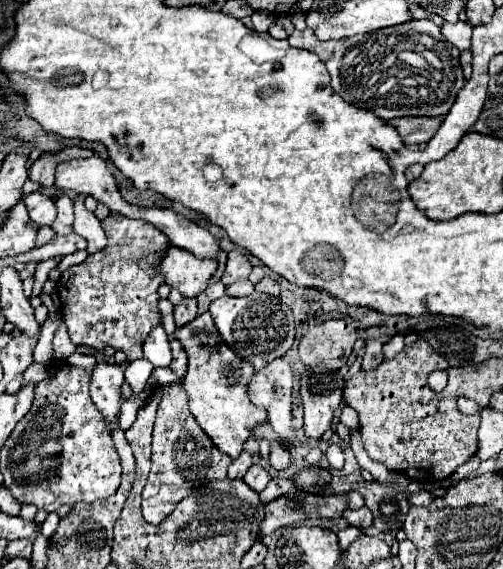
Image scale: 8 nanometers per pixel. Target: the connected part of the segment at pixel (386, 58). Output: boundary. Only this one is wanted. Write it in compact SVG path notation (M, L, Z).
M412 19L402 25L340 41L318 41L310 29L294 31L288 37L288 43L292 47L316 53L328 67L332 89L350 105L368 109L380 119L406 115L446 115L464 85L462 67L458 61L460 51L444 39L440 27L430 19Z

